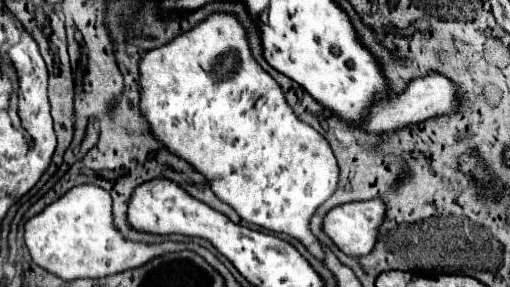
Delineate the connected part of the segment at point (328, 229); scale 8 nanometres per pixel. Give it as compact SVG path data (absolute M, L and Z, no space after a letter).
M380 199L338 205L326 213L322 229L342 253L360 257L372 251L384 211L386 207Z

